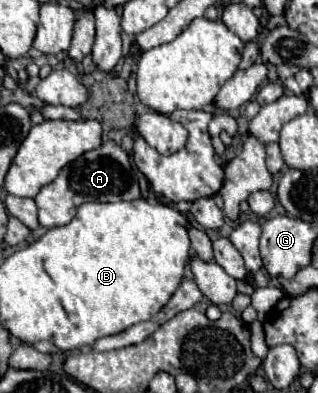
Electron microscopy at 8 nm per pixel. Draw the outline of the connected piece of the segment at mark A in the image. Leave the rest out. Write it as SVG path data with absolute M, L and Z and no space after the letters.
M105 141L99 149L87 151L73 163L65 165L57 175L57 179L37 193L35 203L39 207L39 225L45 229L53 229L59 225L67 225L77 213L79 205L87 201L133 201L133 199L141 199L141 191L137 177L131 169L129 155L115 141Z

